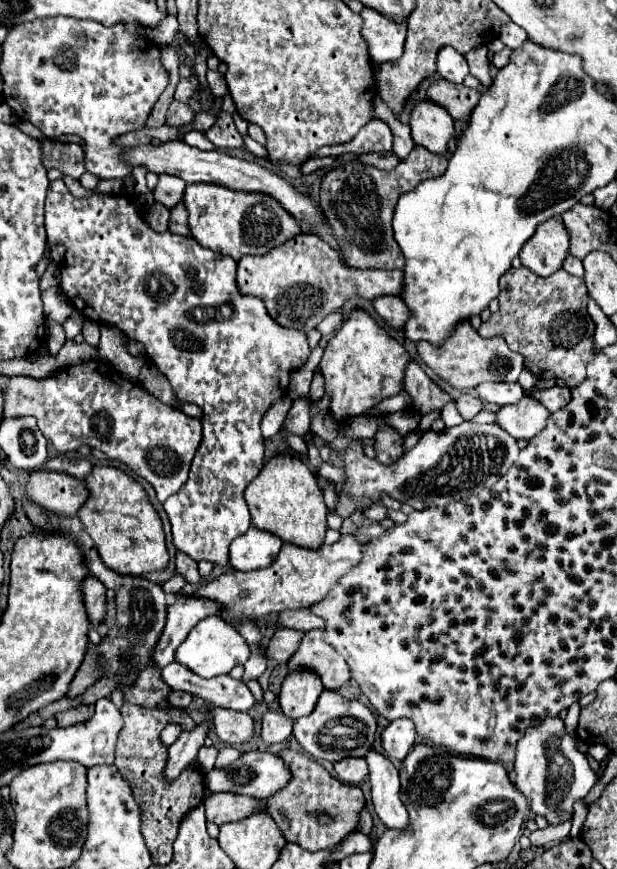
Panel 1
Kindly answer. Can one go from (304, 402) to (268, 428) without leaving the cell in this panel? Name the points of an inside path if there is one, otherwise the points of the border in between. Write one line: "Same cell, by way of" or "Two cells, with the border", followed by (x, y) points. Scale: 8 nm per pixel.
Two cells, with the border (283, 432), (283, 422), (285, 422), (285, 420), (287, 419), (287, 414), (289, 413), (289, 410), (291, 410), (292, 408), (294, 399)

